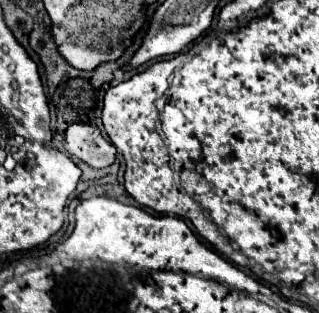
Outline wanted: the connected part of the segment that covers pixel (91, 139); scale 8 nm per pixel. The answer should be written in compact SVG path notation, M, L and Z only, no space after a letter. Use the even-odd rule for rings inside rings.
M72 123L66 129L64 147L90 167L108 167L116 159L116 147L102 137L98 127L86 123Z

